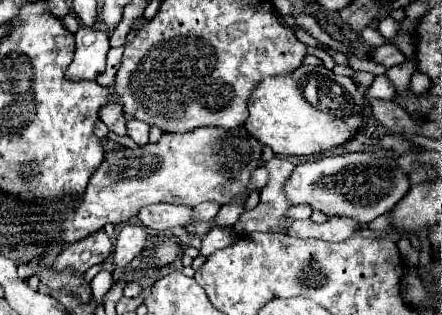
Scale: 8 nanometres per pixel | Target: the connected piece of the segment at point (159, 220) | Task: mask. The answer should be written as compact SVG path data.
M158 203L142 207L138 213L138 219L142 225L154 229L154 231L168 231L172 227L186 227L194 217L192 207L184 205L170 205L170 203Z

